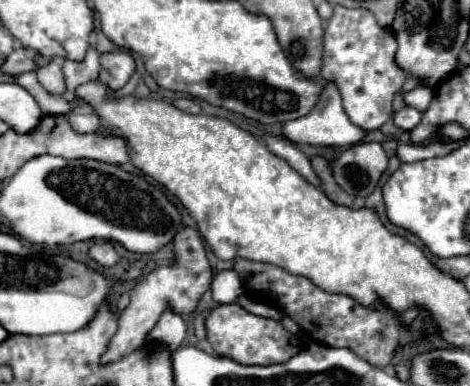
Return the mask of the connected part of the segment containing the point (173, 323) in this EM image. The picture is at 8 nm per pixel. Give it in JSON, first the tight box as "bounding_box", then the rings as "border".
{"bounding_box":[147,311,187,351],"border":[[[165,311],[159,323],[155,325],[155,329],[151,331],[151,335],[147,337],[147,347],[153,341],[153,343],[167,343],[167,347],[175,351],[185,341],[185,335],[187,335],[187,327],[183,319],[173,311]]]}

